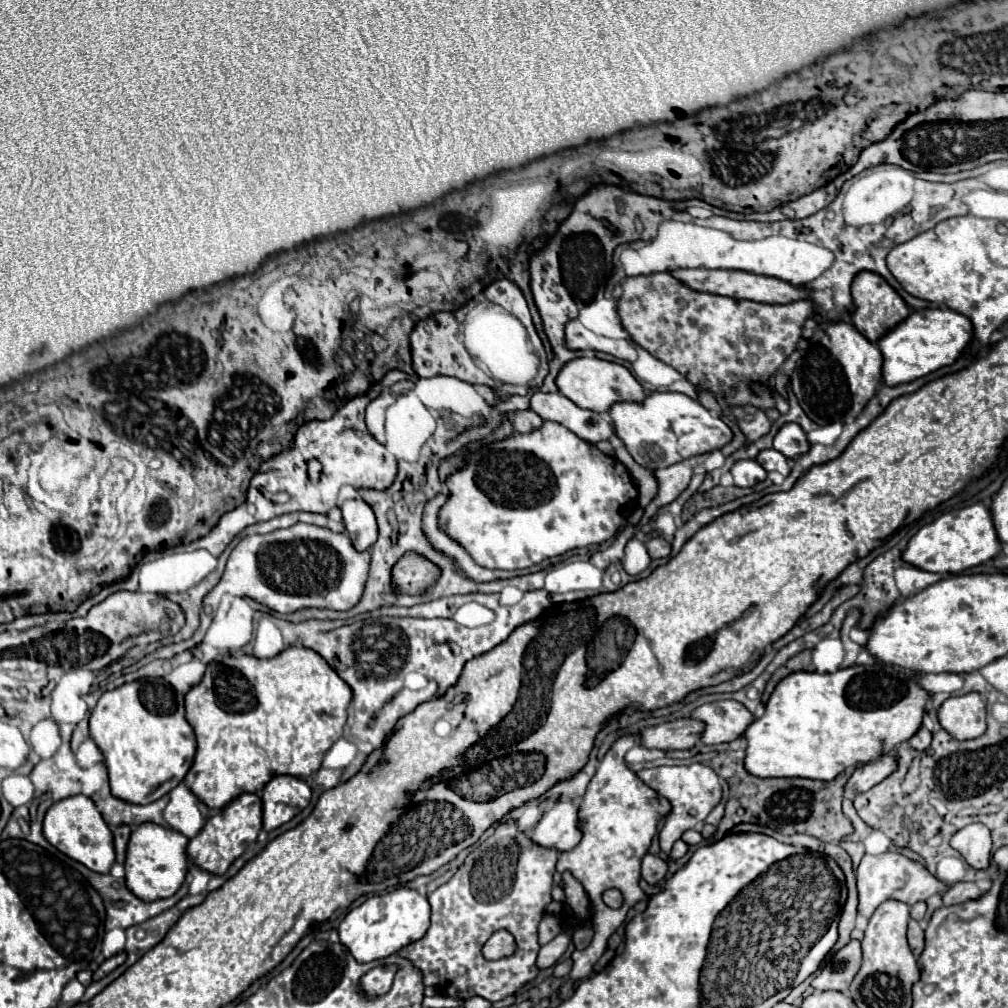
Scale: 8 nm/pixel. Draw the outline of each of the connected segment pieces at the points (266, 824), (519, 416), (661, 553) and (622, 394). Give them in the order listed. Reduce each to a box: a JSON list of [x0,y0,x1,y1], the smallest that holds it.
[[263,775,311,831],[509,409,543,433],[647,537,671,559],[557,357,647,413]]

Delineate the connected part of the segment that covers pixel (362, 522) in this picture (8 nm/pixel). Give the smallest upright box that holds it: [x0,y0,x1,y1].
[341,499,377,551]

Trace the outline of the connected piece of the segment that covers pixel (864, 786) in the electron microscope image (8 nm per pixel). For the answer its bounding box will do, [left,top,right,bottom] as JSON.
[845,753,897,793]

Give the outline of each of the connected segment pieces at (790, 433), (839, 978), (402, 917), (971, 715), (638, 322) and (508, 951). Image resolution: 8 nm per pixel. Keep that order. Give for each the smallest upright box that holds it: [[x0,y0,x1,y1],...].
[[773,423,811,459],[811,939,861,993],[339,887,429,963],[939,693,987,741],[617,273,815,411],[483,929,517,959]]

